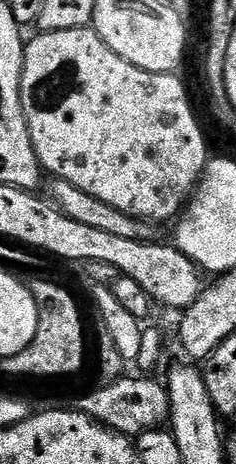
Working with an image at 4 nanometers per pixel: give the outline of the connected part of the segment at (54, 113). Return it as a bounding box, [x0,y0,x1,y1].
[19,28,209,224]

